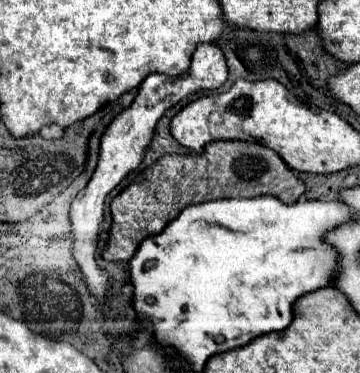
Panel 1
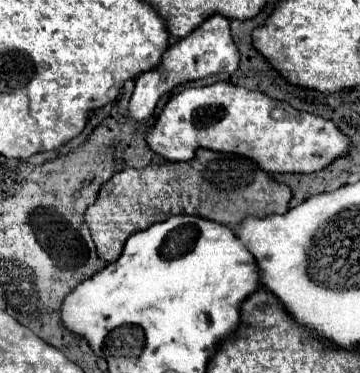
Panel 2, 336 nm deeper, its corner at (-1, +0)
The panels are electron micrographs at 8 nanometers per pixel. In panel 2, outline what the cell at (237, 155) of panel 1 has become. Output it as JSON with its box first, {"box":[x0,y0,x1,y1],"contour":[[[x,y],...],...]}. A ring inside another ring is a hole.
{"box":[85,149,291,263],"contour":[[[197,149],[195,157],[185,163],[147,165],[143,169],[123,169],[115,173],[101,187],[97,201],[87,209],[85,221],[97,255],[113,263],[119,259],[129,235],[165,221],[171,215],[199,215],[235,227],[245,217],[287,213],[291,197],[291,187],[269,177],[255,161],[241,155]]]}

